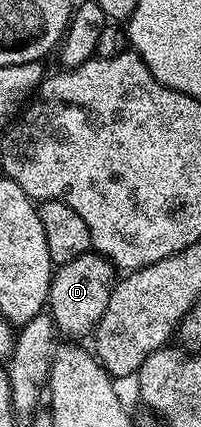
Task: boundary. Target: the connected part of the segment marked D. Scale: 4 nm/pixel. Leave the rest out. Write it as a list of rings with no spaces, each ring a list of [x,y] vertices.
[[[94,250],[85,252],[73,261],[58,264],[51,276],[51,288],[47,294],[47,307],[55,330],[60,336],[71,341],[82,340],[82,335],[90,336],[101,321],[109,305],[109,297],[117,282],[117,268],[103,255]]]

